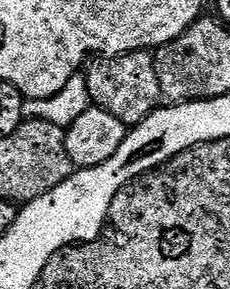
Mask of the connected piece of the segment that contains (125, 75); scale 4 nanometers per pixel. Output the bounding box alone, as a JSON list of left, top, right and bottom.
[84,51,162,126]

